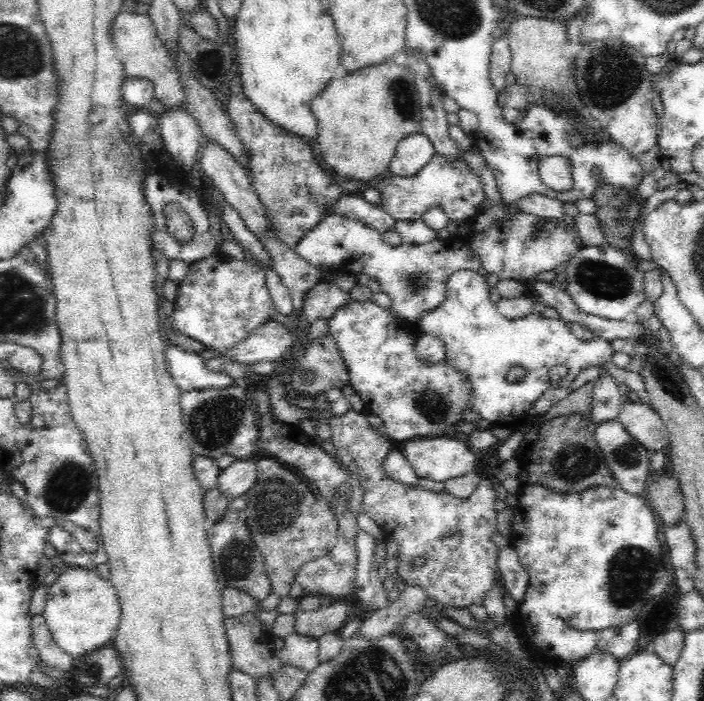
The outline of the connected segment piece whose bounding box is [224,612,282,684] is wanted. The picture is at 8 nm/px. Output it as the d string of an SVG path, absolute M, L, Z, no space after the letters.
M254 612L228 618L224 626L230 642L234 670L252 676L258 684L264 676L270 676L282 666L282 660L266 648L262 624Z

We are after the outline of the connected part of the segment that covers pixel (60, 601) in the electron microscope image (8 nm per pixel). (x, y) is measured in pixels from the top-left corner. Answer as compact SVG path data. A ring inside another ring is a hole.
M68 566L56 576L50 586L46 586L44 618L52 640L66 654L70 654L74 662L80 662L84 656L112 646L110 642L118 634L118 626L122 620L118 590L110 580L100 578L96 570Z

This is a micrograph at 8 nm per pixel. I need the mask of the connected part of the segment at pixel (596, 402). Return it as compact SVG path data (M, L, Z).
M606 372L600 374L594 380L594 398L592 398L592 416L594 424L600 424L604 420L618 418L618 412L622 408L622 394L616 384L616 380Z

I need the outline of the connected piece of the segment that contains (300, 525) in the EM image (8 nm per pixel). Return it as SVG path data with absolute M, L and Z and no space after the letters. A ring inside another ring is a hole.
M276 458L256 460L256 482L244 498L246 506L240 510L240 518L244 518L246 528L250 530L250 540L264 556L272 592L286 598L296 572L338 546L338 522L330 512L330 504L324 498L316 498L310 486Z

